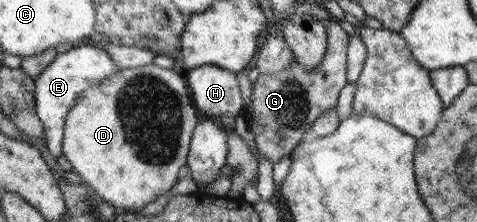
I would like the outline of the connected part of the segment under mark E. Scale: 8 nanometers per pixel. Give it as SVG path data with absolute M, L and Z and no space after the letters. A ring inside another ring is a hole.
M87 43L78 47L74 46L62 54L57 53L52 64L46 66L40 76L34 78L36 81L36 92L34 92L36 113L38 113L38 117L46 129L46 144L52 156L58 158L61 155L66 116L68 116L70 108L78 102L80 94L90 90L90 88L98 88L104 80L112 78L120 70L122 67L116 65L116 61L100 44L91 45Z

